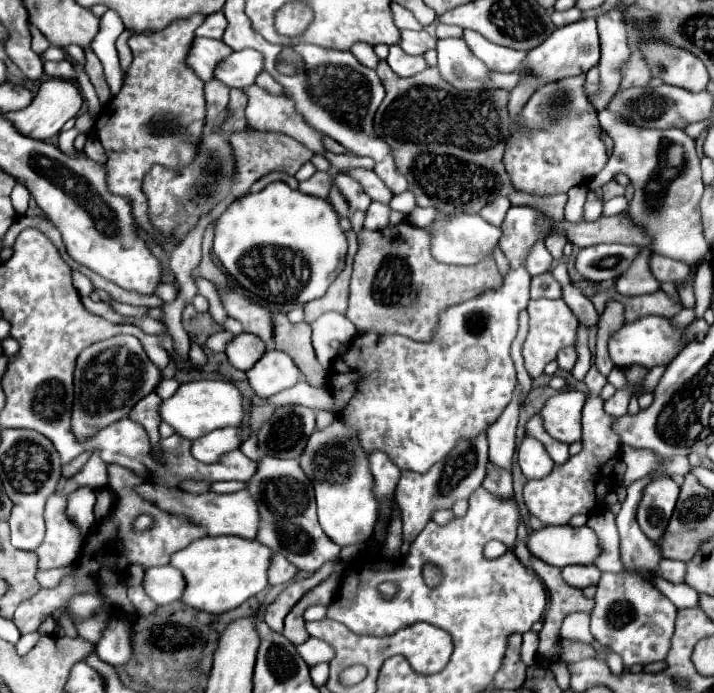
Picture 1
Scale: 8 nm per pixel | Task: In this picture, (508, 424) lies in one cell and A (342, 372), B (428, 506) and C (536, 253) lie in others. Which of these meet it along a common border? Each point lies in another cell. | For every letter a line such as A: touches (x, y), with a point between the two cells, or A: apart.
A: touches (503, 410)
B: touches (487, 446)
C: apart

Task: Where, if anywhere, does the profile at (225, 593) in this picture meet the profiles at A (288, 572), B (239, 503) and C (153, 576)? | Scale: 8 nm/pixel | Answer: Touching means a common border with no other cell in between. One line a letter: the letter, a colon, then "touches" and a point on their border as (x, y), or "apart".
A: touches (269, 569)
B: touches (232, 534)
C: touches (182, 576)

